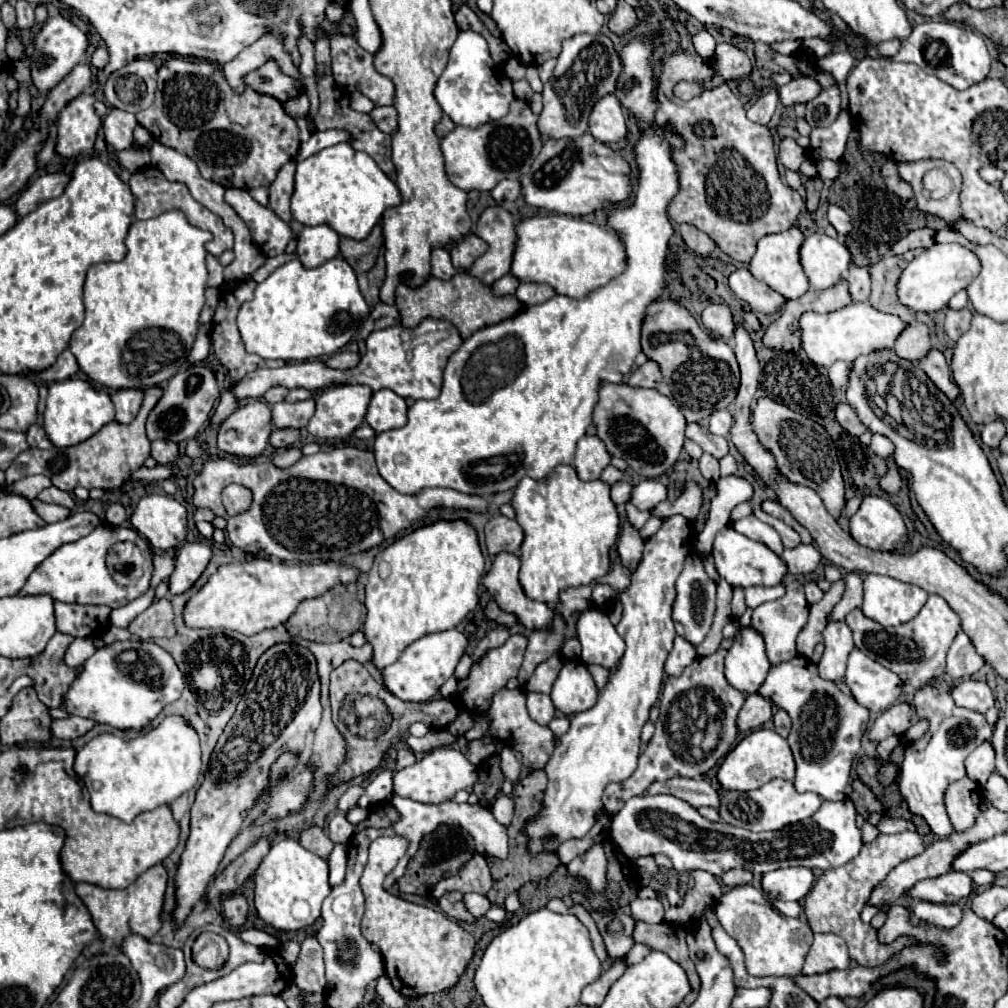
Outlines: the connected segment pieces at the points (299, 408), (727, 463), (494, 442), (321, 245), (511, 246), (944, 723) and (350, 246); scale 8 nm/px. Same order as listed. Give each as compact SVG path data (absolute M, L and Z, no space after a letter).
M307 399L307 401L297 401L297 403L275 403L273 407L273 423L279 429L285 427L293 427L293 429L303 429L311 415L315 413L315 399Z
M731 455L723 457L719 463L721 463L721 477L735 475L735 473L737 473L737 469L739 469L739 463L737 463L737 461L735 461Z
M631 41L623 47L623 71L615 91L623 107L643 121L641 139L635 147L635 159L641 173L635 203L629 209L613 209L607 223L609 229L623 237L627 249L627 271L583 299L555 295L543 305L525 307L515 315L515 319L511 317L497 325L483 327L463 341L463 345L449 357L441 395L431 401L415 401L409 407L407 425L375 437L373 455L379 475L399 493L417 495L427 487L451 487L467 495L495 495L513 489L523 477L547 477L557 465L569 465L573 461L575 445L591 425L599 383L623 383L631 375L633 361L641 351L639 339L645 309L665 287L667 271L663 261L669 237L673 235L667 207L679 191L677 165L671 159L669 147L683 147L683 139L671 129L665 129L665 137L657 135L653 113L659 103L655 99L655 69L649 65L651 51L653 47L641 41Z
M327 225L303 227L299 233L297 255L305 267L319 267L327 263L327 259L339 255L339 235Z
M487 207L479 217L475 233L489 243L489 249L467 273L491 285L511 269L511 255L515 253L515 219L503 207Z
M925 685L915 693L913 707L919 717L929 721L929 731L923 739L909 743L907 747L905 761L899 769L899 791L913 815L923 817L935 835L949 837L953 827L945 811L945 791L951 783L965 777L963 761L975 747L991 739L993 727L987 725L985 715L957 707L949 691L937 689L933 685Z
M377 225L367 239L355 241L355 239L341 237L341 257L347 259L347 263L351 263L351 267L357 273L363 273L375 265L381 245L383 245L383 233L381 227Z

